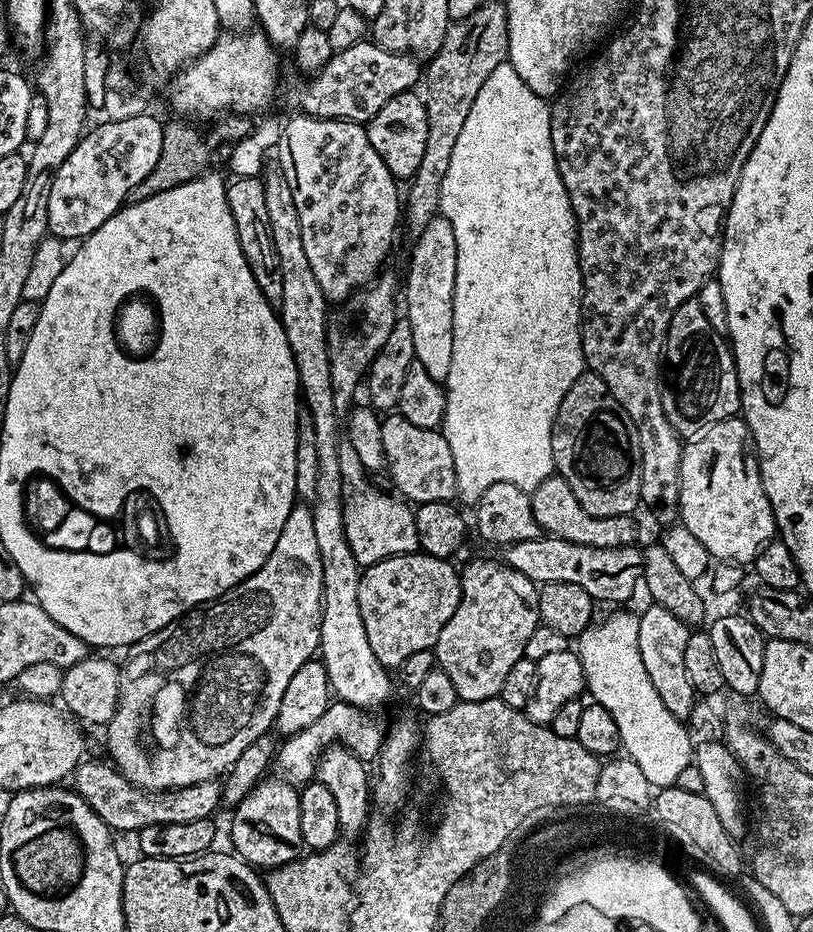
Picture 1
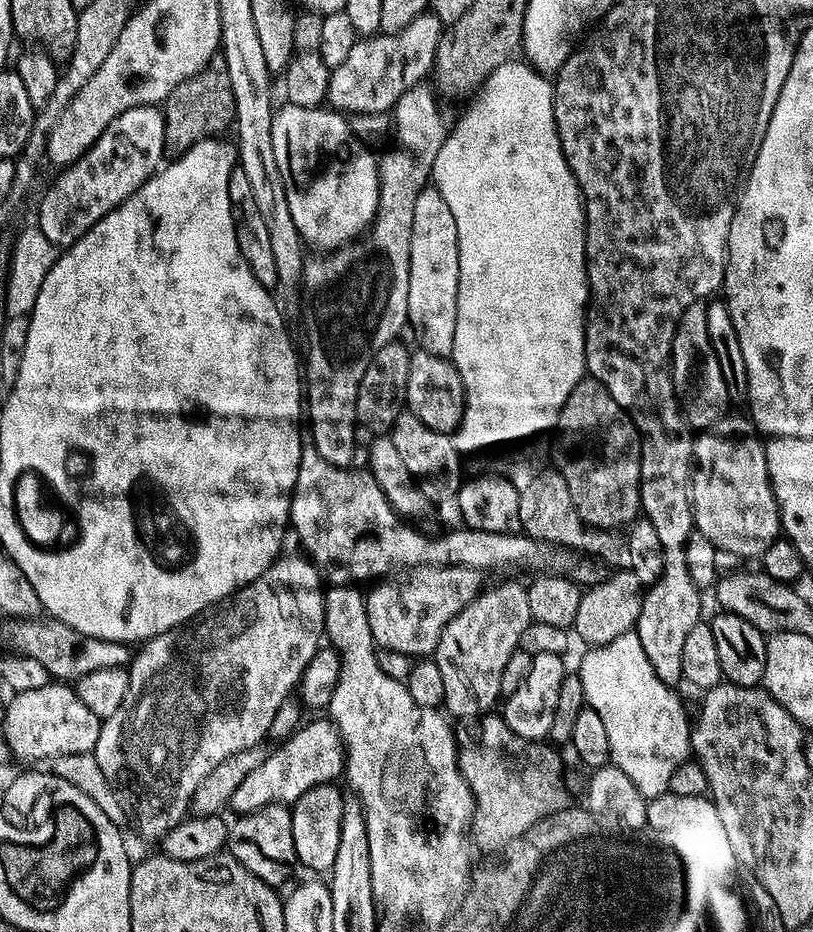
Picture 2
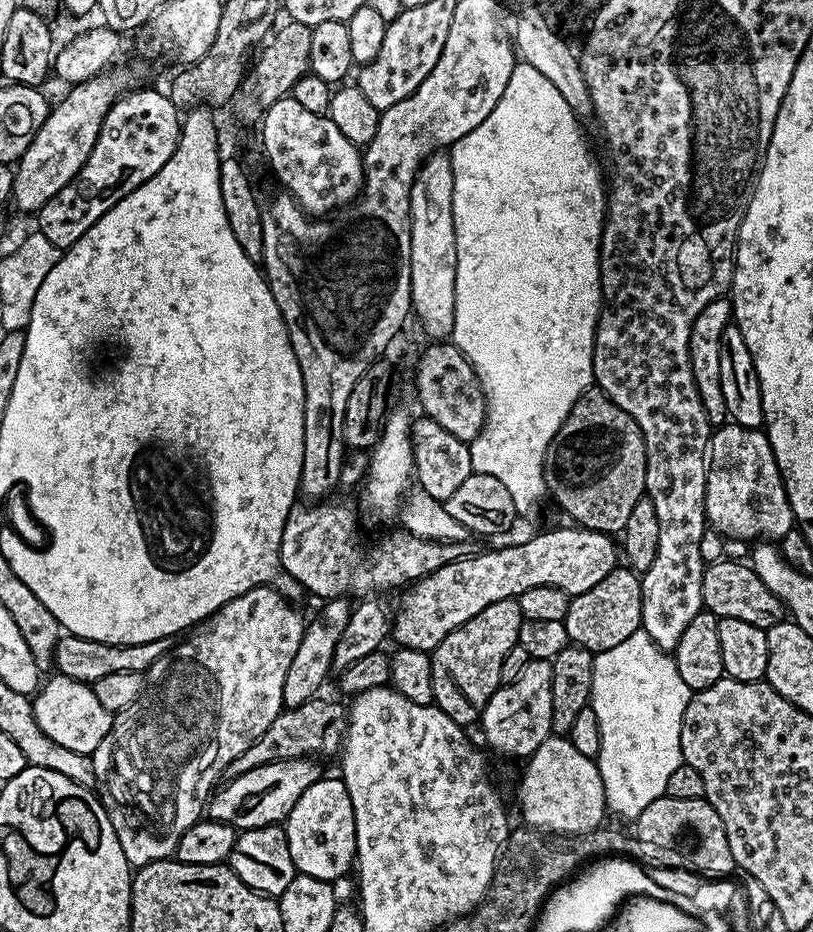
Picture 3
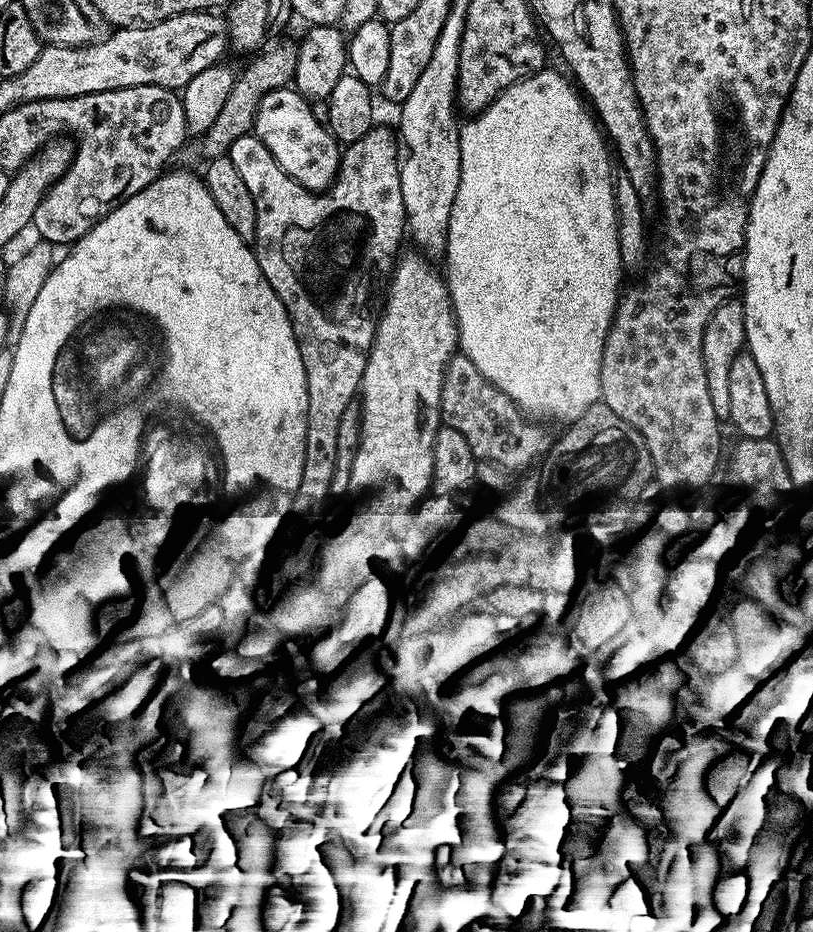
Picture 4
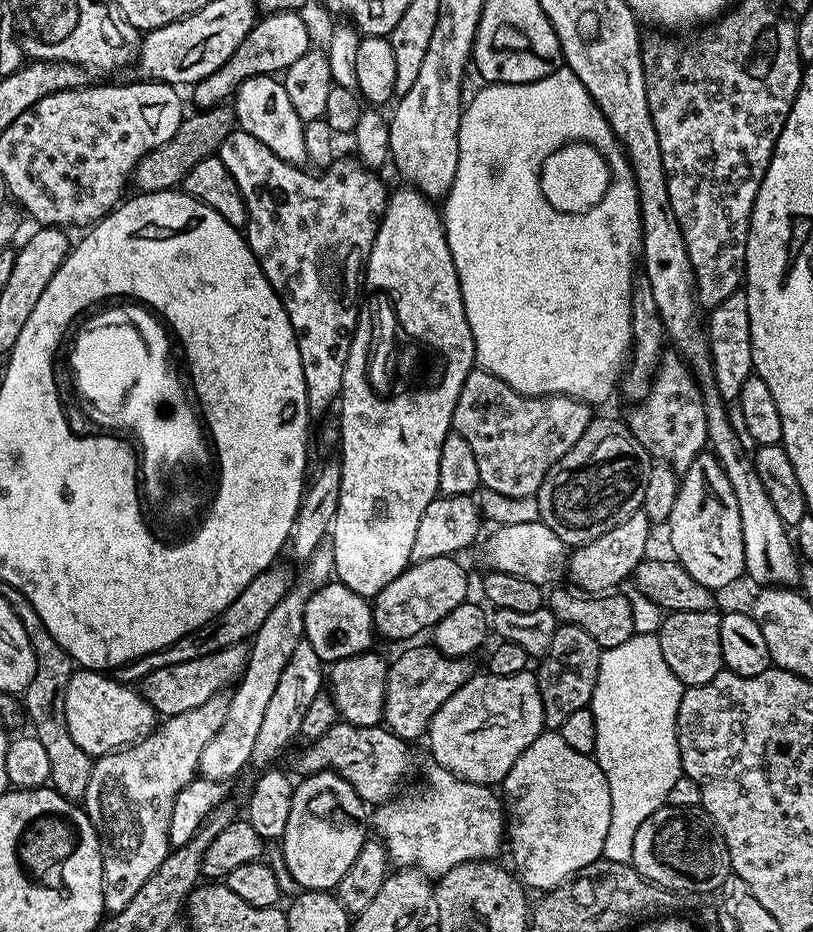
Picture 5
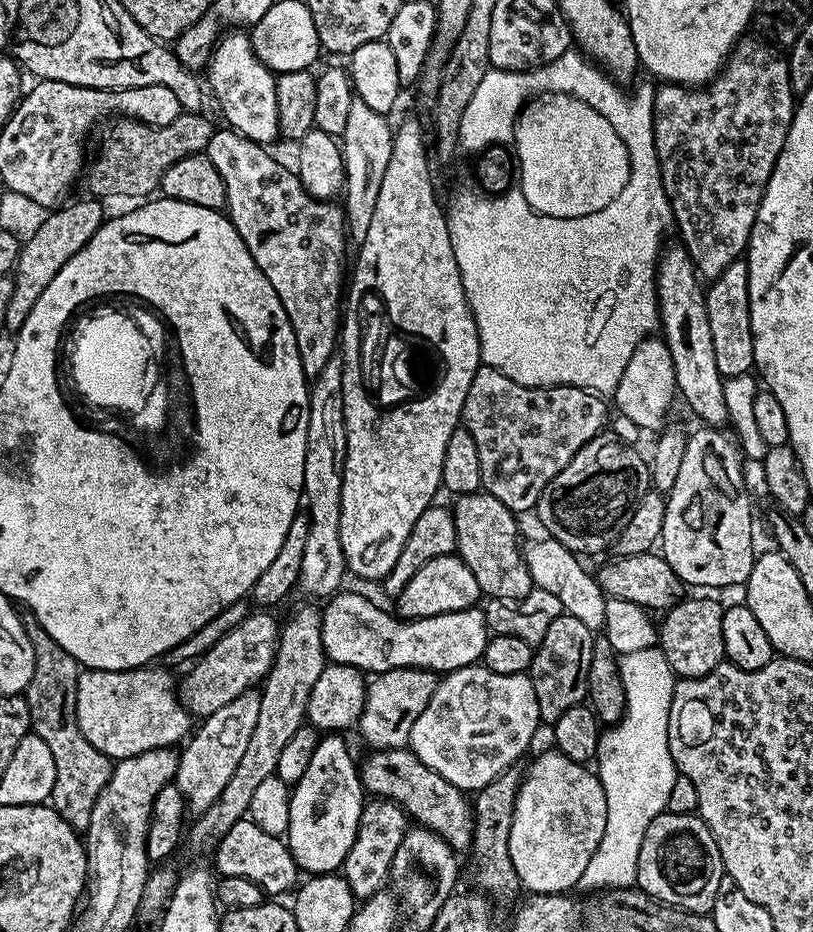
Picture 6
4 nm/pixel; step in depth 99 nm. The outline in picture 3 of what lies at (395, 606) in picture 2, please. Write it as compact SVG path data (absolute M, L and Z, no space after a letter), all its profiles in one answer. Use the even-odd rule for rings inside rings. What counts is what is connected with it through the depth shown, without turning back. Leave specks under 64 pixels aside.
M568 526L572 528L552 528L549 532L540 532L521 544L512 544L509 548L496 548L493 552L480 552L477 556L465 554L458 560L452 560L446 566L434 570L430 575L415 581L407 589L408 592L400 600L400 609L394 612L390 620L390 636L401 648L422 650L431 654L458 626L470 622L474 614L482 614L486 606L494 606L494 602L515 600L526 590L554 586L562 590L569 598L585 594L586 590L593 589L611 571L618 567L618 544L609 533L595 532L589 528Z

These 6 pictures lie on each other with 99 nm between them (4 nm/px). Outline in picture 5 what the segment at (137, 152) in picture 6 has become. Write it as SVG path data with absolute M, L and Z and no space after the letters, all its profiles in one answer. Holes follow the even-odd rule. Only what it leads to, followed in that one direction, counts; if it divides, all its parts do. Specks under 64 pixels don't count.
M217 106L207 110L196 110L185 115L178 126L178 134L170 138L162 146L158 146L150 154L146 154L138 162L134 173L134 184L140 192L167 192L183 185L184 175L202 158L215 156L220 151L222 142L233 132L236 124L236 113L231 107Z

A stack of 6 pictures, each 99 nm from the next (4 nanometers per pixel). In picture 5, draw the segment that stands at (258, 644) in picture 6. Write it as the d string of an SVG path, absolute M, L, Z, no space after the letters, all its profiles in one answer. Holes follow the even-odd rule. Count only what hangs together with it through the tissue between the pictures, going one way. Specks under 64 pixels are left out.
M243 643L230 644L202 658L194 658L194 662L178 662L178 666L162 666L162 670L146 674L139 681L138 691L161 717L186 714L221 695L227 684L235 685L247 665L248 648Z

